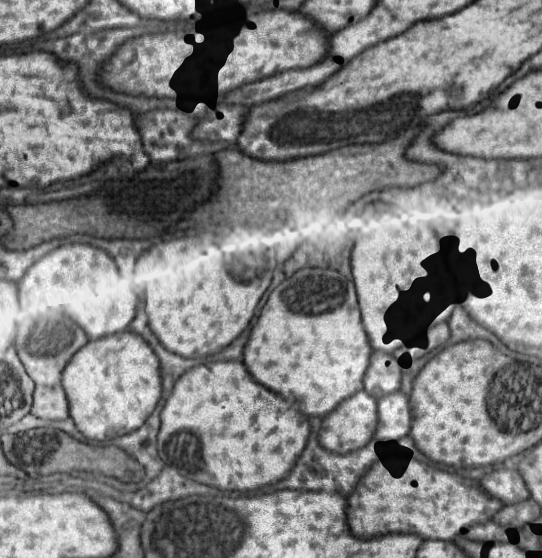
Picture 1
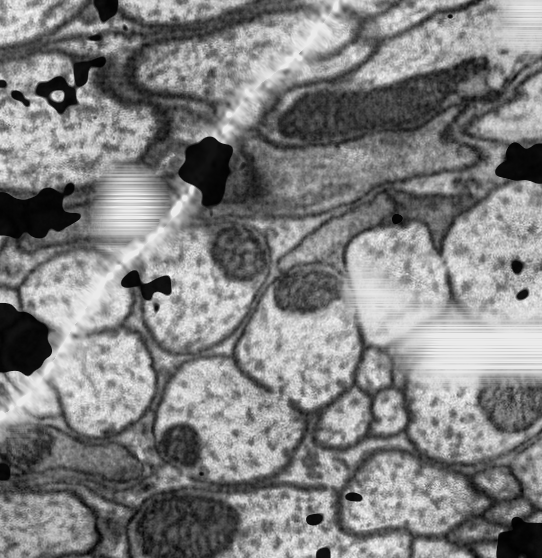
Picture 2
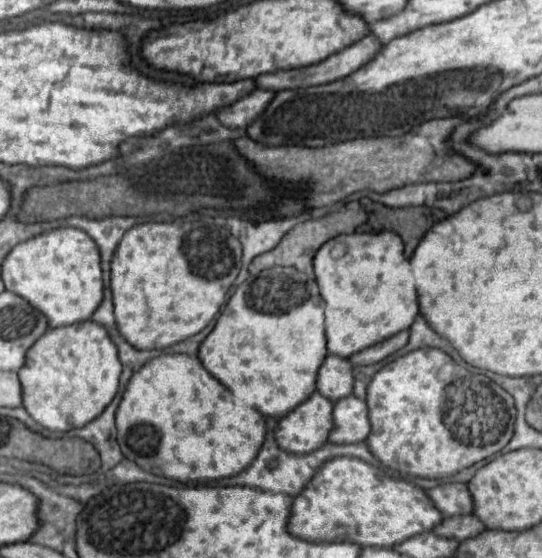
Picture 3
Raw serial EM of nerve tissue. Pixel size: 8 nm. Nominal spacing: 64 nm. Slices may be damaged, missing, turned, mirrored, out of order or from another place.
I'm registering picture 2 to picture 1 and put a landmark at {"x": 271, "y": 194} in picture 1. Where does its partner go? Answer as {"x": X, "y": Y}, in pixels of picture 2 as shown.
{"x": 285, "y": 184}

